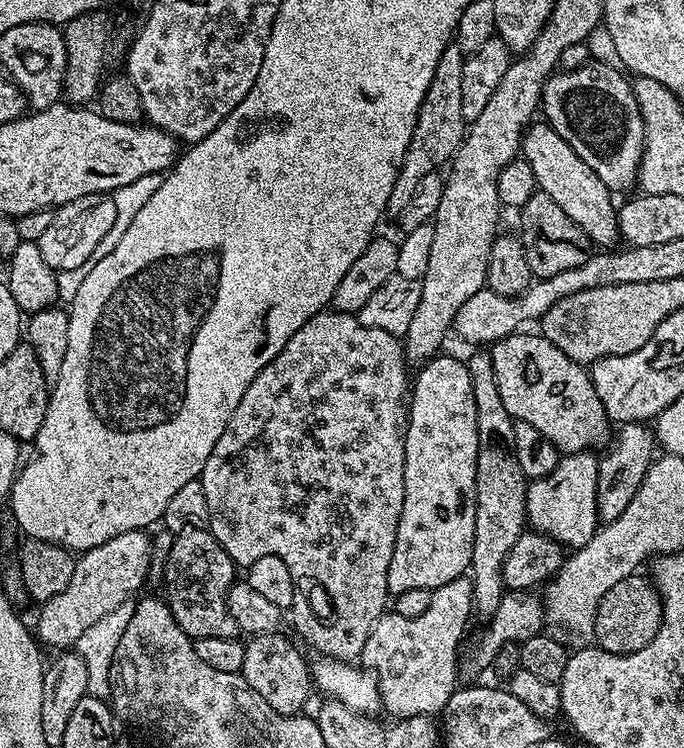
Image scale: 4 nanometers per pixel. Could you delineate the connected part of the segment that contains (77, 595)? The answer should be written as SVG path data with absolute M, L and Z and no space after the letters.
M144 530L118 534L118 538L102 542L102 546L94 546L79 553L74 574L70 574L70 586L66 586L62 594L54 594L54 598L39 605L40 613L34 623L37 641L45 649L75 649L76 640L82 638L82 634L86 634L86 630L90 630L98 618L133 599L131 596L143 586L144 579L150 576L152 559L153 541Z

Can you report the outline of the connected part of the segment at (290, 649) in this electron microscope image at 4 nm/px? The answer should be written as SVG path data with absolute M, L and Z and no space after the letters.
M280 630L267 632L247 641L242 675L254 690L258 690L258 694L262 694L262 698L266 698L268 705L278 710L278 714L295 716L305 711L304 703L314 692L314 685L309 661L304 661L303 654L282 633Z

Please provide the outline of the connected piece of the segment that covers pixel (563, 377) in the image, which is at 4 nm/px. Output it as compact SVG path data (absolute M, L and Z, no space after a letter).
M517 330L511 336L497 340L491 345L490 355L494 378L498 382L498 394L502 394L502 402L513 421L530 422L530 426L536 427L538 434L545 436L562 454L596 450L599 444L604 446L609 443L610 421L585 365L566 358L566 354L562 354L562 350L558 350L558 346L554 346L546 337L539 334L527 336L524 330Z

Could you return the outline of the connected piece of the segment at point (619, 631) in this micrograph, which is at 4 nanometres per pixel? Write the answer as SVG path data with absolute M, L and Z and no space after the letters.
M633 574L622 578L602 598L596 608L594 618L594 634L592 635L595 647L610 654L625 656L642 650L658 634L662 622L662 602L656 585L647 575Z

